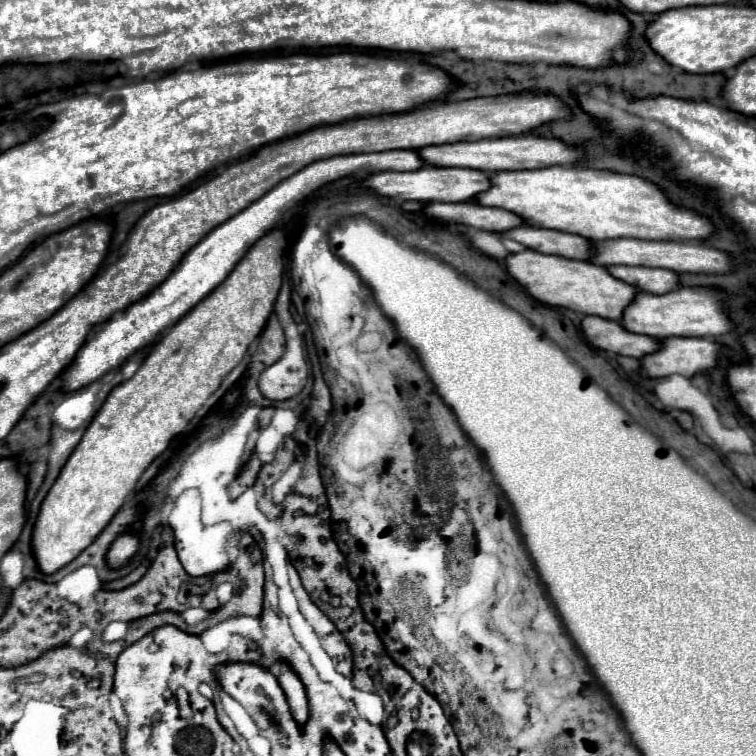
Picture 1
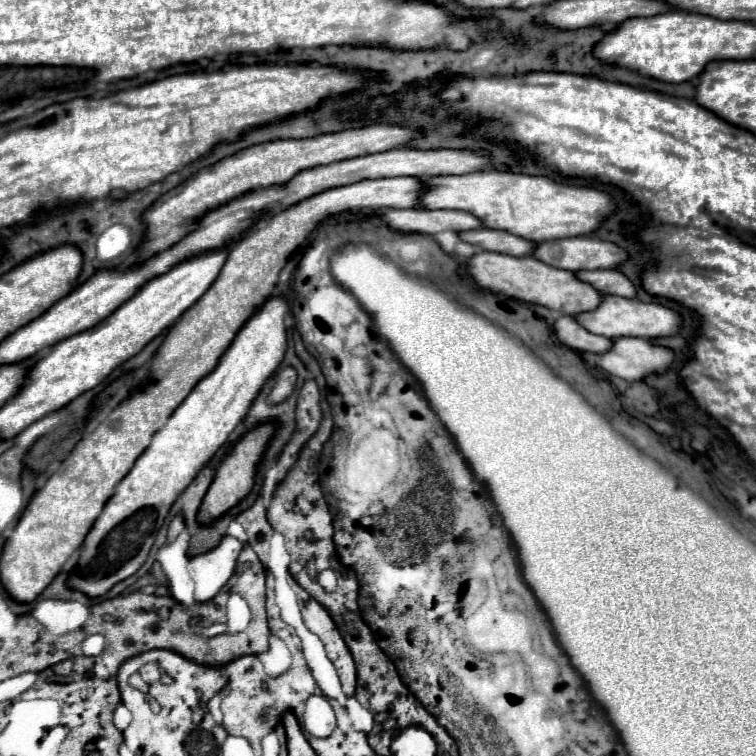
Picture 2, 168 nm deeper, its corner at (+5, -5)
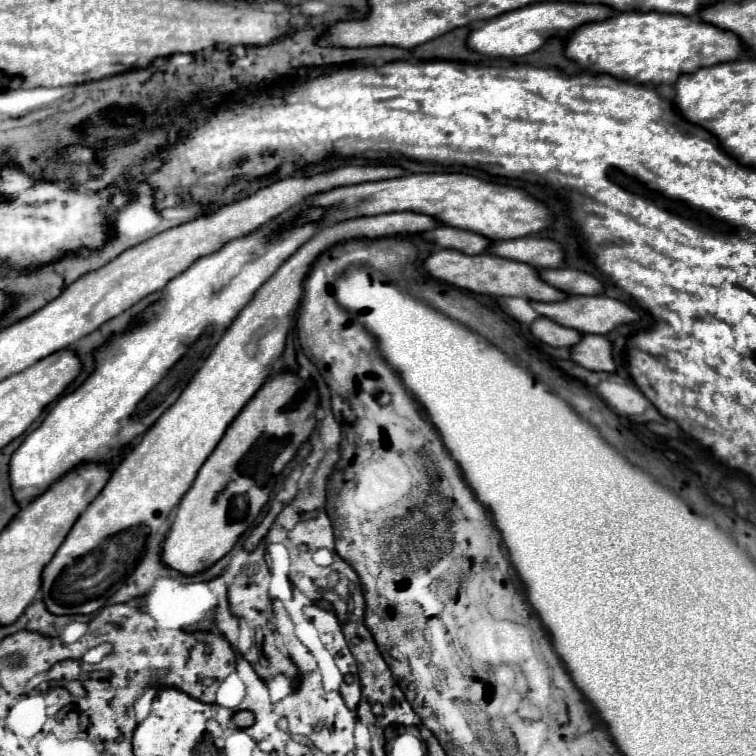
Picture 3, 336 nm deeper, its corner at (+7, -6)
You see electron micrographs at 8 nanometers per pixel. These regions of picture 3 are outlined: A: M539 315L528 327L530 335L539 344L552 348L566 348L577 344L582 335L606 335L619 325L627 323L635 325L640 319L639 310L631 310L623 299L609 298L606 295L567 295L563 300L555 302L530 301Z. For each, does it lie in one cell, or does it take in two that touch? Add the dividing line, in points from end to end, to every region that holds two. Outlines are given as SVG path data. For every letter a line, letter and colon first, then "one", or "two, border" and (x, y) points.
A: two, border (539, 317), (543, 315), (563, 326), (578, 330), (582, 334)

